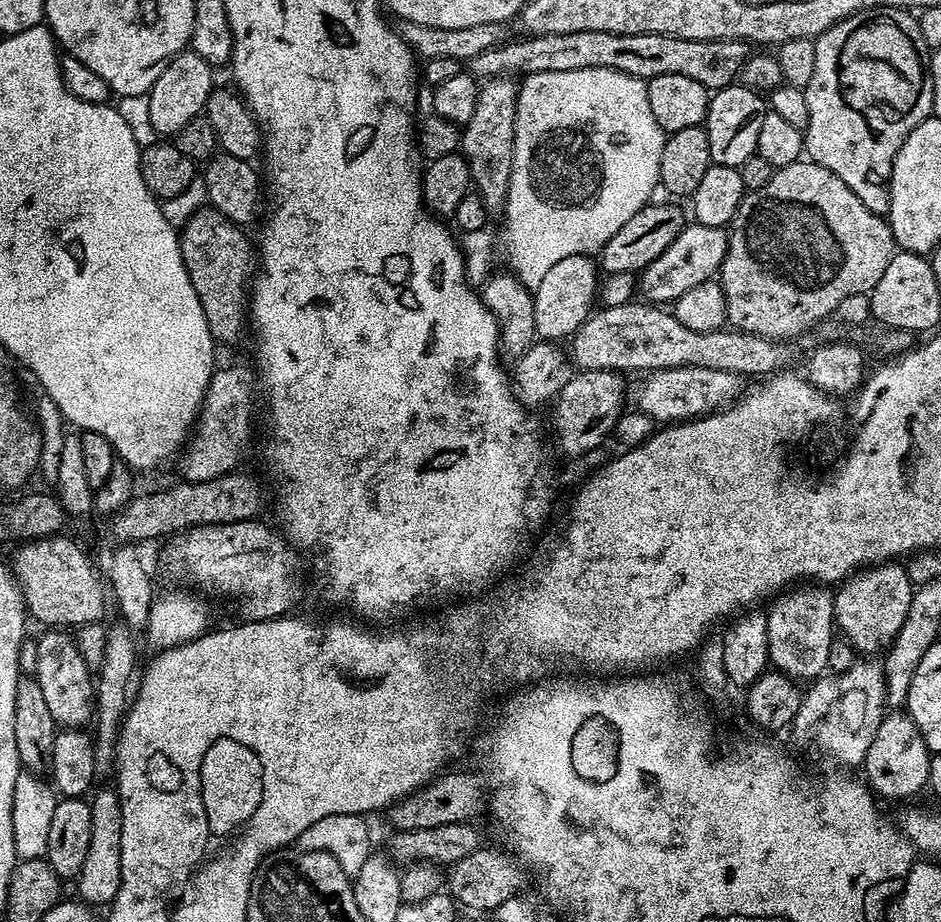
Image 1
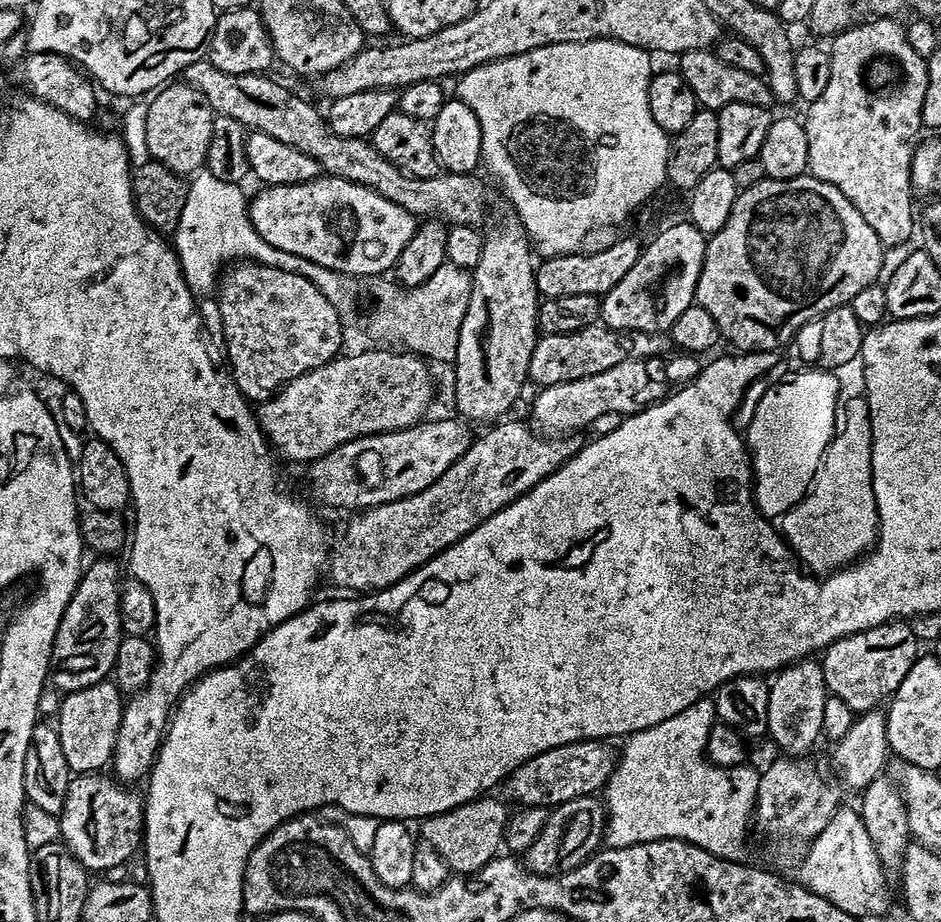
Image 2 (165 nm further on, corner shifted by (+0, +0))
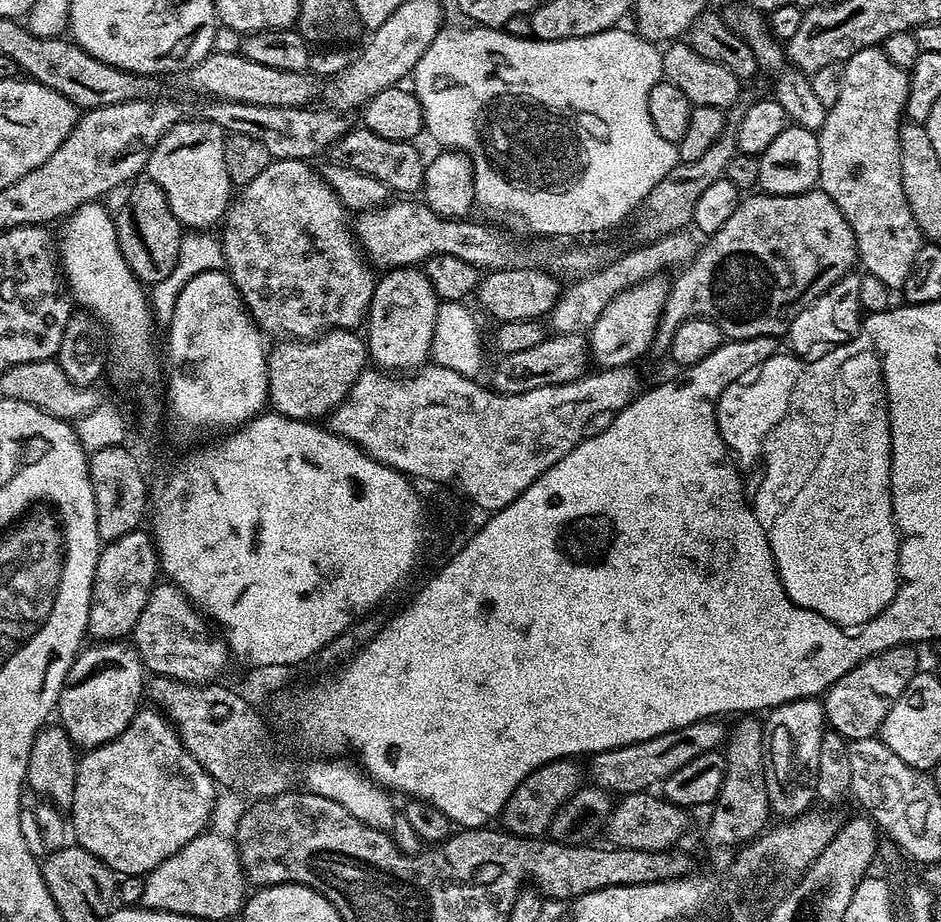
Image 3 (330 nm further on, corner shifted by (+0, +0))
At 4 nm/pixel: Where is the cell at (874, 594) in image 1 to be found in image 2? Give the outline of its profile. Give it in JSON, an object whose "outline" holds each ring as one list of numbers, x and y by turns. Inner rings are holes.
{"outline":[[893,620,838,638,824,649,820,660,825,689,833,697,841,699,854,714,879,709,898,690,902,678,910,674,910,666,914,666,918,658,916,632,908,624,911,623]]}

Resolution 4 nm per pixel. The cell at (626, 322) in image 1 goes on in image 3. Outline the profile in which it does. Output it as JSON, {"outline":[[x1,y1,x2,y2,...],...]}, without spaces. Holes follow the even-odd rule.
{"outline":[[552,334,530,350,519,350,517,353,501,355,497,360,497,364,492,368,490,388,491,391,499,392,502,396,509,396,522,394,526,390,538,390,542,386,579,380,589,367,590,353,587,339,583,335]]}

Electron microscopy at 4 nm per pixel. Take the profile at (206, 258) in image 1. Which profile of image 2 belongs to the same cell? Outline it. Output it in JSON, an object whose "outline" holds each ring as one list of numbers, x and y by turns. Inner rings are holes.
{"outline":[[236,262,219,277,215,296,216,308,220,311,220,328,224,331,224,348,228,351,226,364,238,390,250,402,270,399,277,388,283,388,294,378,329,364,341,355,345,325,322,290,299,274,255,262]]}

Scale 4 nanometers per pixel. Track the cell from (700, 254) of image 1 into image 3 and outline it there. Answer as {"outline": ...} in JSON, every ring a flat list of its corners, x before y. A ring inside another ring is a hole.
{"outline":[[667,275,651,276,638,286,622,290,602,310,598,322,594,322,592,331,587,333,590,360,597,369,627,368,635,365,644,355,649,355,658,330,662,310,666,306,670,280]]}

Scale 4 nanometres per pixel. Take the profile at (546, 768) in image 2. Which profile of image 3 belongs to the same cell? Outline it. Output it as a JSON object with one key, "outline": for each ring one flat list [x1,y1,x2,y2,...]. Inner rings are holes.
{"outline":[[719,719,699,720,690,726,658,734,646,742,634,742,614,750,597,752,587,761,586,776,597,788,604,788,610,794,627,794,629,792,646,792,660,786,676,770,681,770,691,759,707,752,717,751,725,743,726,728]]}

